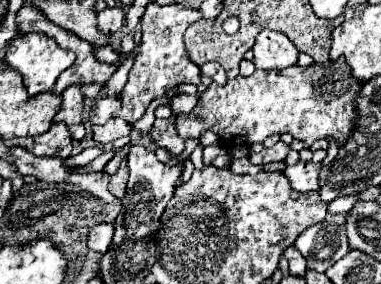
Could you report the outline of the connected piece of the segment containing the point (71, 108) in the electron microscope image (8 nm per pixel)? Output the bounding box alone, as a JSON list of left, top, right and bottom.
[55,87,85,141]

